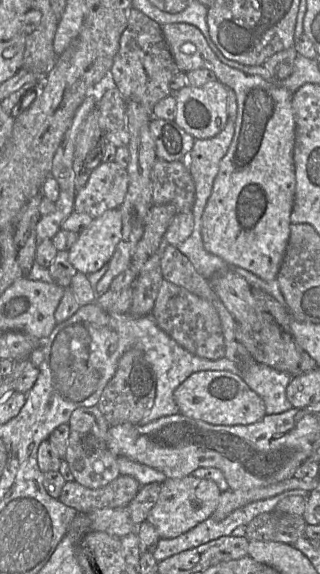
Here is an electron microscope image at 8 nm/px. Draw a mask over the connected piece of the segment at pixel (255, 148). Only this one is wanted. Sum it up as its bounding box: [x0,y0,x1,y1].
[161,23,296,280]

